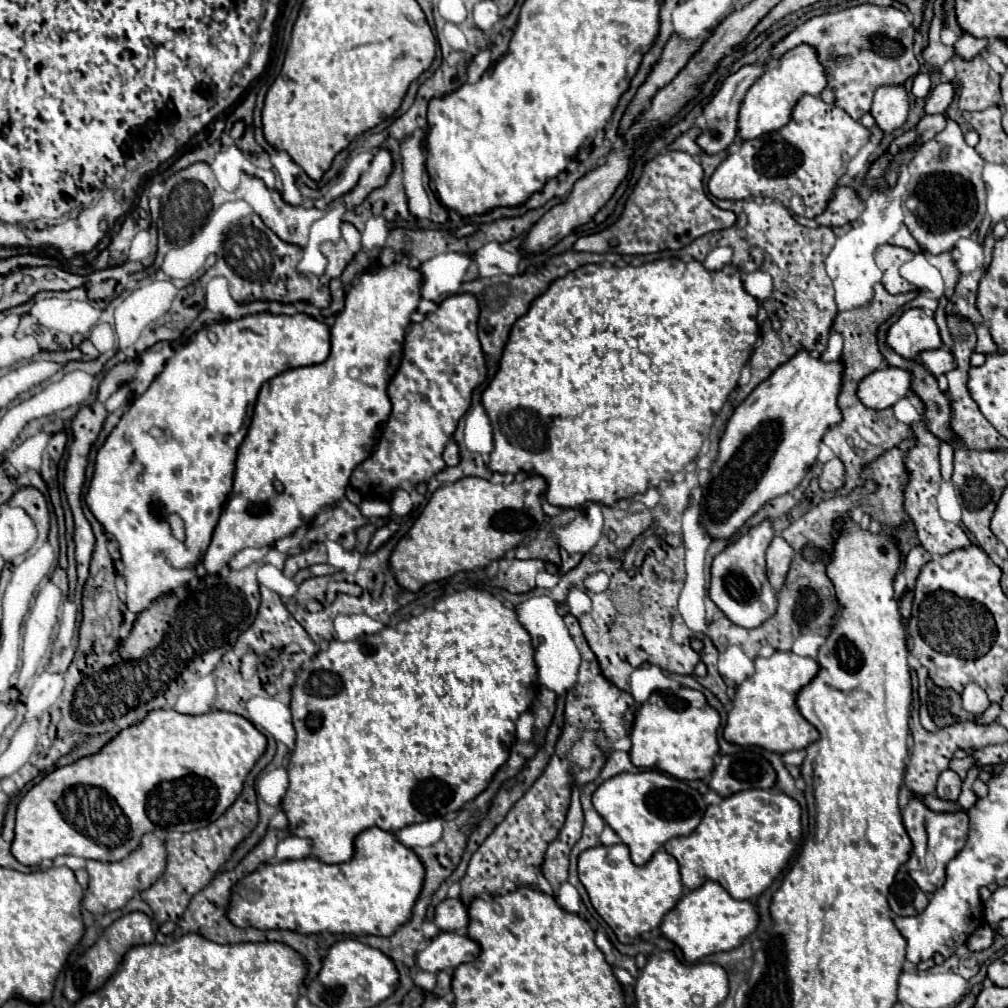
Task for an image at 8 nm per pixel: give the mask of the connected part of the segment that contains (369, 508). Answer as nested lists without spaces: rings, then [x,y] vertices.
[[[364,500],[360,504],[360,512],[366,518],[388,518],[392,514],[390,504],[384,502],[384,500]]]

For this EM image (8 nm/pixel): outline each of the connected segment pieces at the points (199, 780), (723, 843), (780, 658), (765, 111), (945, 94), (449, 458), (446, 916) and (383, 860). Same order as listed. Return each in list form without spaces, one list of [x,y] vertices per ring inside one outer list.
[[[152,710],[140,724],[124,728],[98,754],[56,768],[28,790],[16,810],[12,854],[24,866],[38,866],[42,860],[54,860],[62,854],[118,862],[140,846],[146,832],[192,832],[204,828],[234,804],[248,772],[264,752],[266,736],[244,716],[220,710],[202,716],[186,716],[176,710]]]
[[[752,788],[752,790],[736,792],[724,798],[716,806],[708,806],[698,828],[690,836],[678,836],[678,838],[668,840],[668,844],[664,844],[664,850],[678,860],[682,882],[688,890],[696,890],[706,880],[714,880],[732,898],[750,900],[752,896],[762,894],[774,882],[774,878],[782,872],[782,868],[788,864],[792,852],[796,850],[800,842],[800,834],[802,834],[800,816],[802,816],[800,804],[788,794],[780,790]]]
[[[776,650],[768,658],[758,656],[754,660],[756,672],[746,678],[732,700],[734,708],[728,714],[724,738],[740,746],[760,746],[778,754],[790,750],[802,750],[818,740],[818,730],[800,714],[796,706],[798,692],[818,674],[820,666],[814,658],[804,658],[794,652]]]
[[[800,44],[792,50],[788,50],[786,54],[780,56],[778,66],[766,68],[766,72],[746,92],[742,106],[740,106],[740,116],[738,116],[740,136],[744,140],[750,140],[750,138],[758,138],[762,134],[780,130],[782,126],[786,126],[790,122],[796,102],[804,94],[820,96],[820,92],[826,88],[826,84],[828,84],[826,70],[816,56],[816,48],[812,48],[810,44]]]
[[[944,82],[938,84],[926,102],[926,114],[938,114],[938,112],[946,112],[946,108],[950,106],[952,98],[956,94],[956,84],[954,82]]]
[[[454,440],[448,442],[448,446],[444,450],[444,460],[446,460],[448,466],[456,466],[460,462],[460,448],[458,448],[458,444]]]
[[[446,898],[436,906],[436,926],[444,932],[466,934],[468,930],[468,908],[460,898]]]
[[[380,828],[364,830],[356,842],[356,854],[350,862],[344,864],[326,864],[318,858],[304,860],[286,860],[280,864],[262,864],[256,872],[244,876],[232,888],[232,906],[228,918],[240,926],[252,926],[258,930],[294,930],[300,934],[374,934],[374,936],[392,936],[400,924],[408,922],[412,916],[414,902],[420,896],[424,884],[424,864],[412,848],[406,848],[396,840],[392,832]]]

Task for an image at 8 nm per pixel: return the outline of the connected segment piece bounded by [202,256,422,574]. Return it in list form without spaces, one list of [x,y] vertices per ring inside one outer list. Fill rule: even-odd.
[[[402,256],[400,262],[394,262],[388,268],[362,274],[360,282],[346,294],[346,306],[330,328],[332,348],[326,362],[286,370],[262,386],[254,406],[252,424],[238,448],[232,496],[224,504],[222,516],[212,534],[212,542],[202,558],[208,574],[218,574],[222,566],[228,566],[232,556],[242,548],[262,548],[274,544],[276,540],[292,534],[302,524],[312,524],[324,506],[334,506],[344,498],[354,468],[368,458],[380,424],[388,420],[390,400],[386,388],[400,366],[404,332],[410,322],[410,314],[420,302],[422,274],[418,270],[410,270],[408,262],[410,260]],[[274,480],[284,484],[282,494],[274,492]],[[256,504],[266,504],[272,510],[260,510]]]

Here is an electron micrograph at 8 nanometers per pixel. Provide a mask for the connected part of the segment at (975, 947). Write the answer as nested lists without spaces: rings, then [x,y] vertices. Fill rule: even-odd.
[[[982,924],[970,938],[968,938],[968,950],[970,952],[980,952],[990,948],[994,942],[994,930],[988,924]]]

